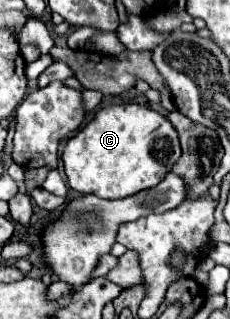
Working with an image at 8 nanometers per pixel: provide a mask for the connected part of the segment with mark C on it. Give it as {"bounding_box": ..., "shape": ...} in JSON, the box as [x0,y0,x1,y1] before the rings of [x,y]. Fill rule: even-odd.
{"bounding_box":[63,105,179,199],"shape":[[[109,105],[73,135],[63,151],[65,175],[77,193],[93,193],[103,199],[121,199],[155,187],[179,159],[179,135],[169,119],[147,105]]]}

